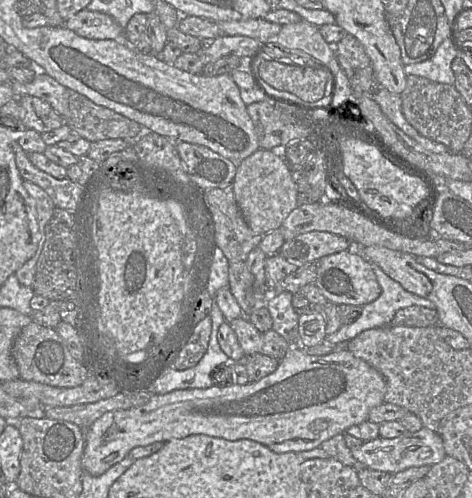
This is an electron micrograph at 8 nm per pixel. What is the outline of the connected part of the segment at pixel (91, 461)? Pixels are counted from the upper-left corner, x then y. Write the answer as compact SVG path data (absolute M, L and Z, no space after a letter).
M290 347L279 361L277 369L257 382L153 394L144 405L104 413L85 431L85 446L81 457L83 471L99 476L120 462L135 447L182 439L193 434L220 437L229 441L250 439L275 453L308 451L320 447L324 441L337 434L344 434L349 427L368 420L371 409L384 403L386 381L366 361L355 357L347 349L323 356L308 354L306 349Z

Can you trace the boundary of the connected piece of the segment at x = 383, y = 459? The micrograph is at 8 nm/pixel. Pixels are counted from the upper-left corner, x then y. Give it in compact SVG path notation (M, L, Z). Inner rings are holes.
M426 427L416 432L406 431L402 436L391 439L379 436L373 440L364 441L361 446L351 449L351 452L354 458L367 468L390 474L396 474L413 466L432 466L441 462L447 455L441 436Z

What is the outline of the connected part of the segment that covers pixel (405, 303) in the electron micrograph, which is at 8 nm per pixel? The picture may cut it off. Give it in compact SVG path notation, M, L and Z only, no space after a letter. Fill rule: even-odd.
M372 265L381 287L381 295L375 301L364 305L360 316L354 322L342 325L335 334L327 336L325 341L328 343L348 342L363 331L388 327L397 311L406 307L422 306L436 309L431 300L406 291L378 265Z

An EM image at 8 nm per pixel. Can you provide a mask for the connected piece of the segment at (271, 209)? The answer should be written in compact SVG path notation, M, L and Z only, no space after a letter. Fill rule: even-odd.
M258 149L242 160L232 181L235 201L248 227L265 235L277 229L298 206L297 186L290 167L280 152Z

